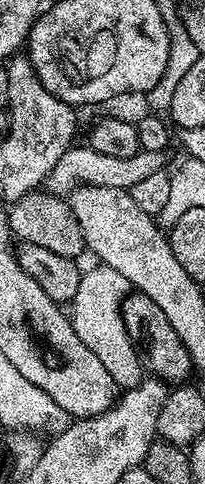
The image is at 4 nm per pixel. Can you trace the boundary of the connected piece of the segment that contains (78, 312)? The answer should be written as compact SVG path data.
M96 264L93 270L85 269L81 273L78 292L74 292L70 303L72 327L74 332L78 332L78 340L82 340L82 344L86 344L86 348L90 348L90 352L102 360L106 372L110 372L117 384L135 384L142 377L140 355L120 315L120 306L129 293L126 276L114 272L114 268Z

